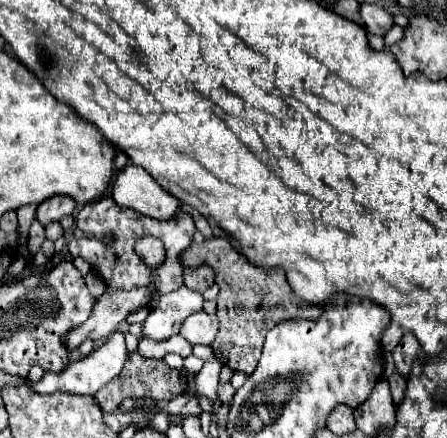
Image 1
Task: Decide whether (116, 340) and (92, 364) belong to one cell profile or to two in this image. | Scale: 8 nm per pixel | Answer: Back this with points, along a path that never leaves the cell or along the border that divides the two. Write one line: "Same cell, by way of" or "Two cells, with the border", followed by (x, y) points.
Same cell, by way of (107, 355)

